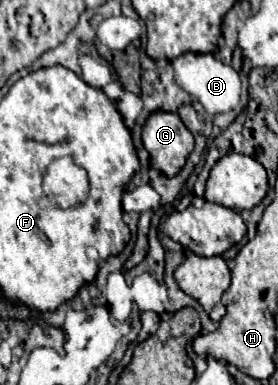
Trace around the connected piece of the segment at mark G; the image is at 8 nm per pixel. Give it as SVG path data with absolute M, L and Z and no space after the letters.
M154 112L144 124L142 140L150 152L152 168L174 176L194 148L194 136L176 112Z

